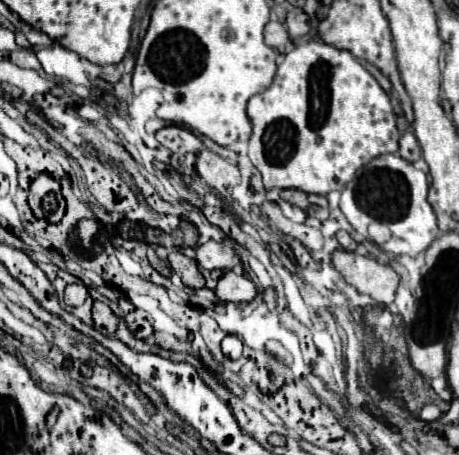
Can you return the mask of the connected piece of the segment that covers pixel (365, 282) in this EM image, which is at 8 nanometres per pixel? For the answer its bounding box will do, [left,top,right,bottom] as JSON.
[332,250,400,306]

